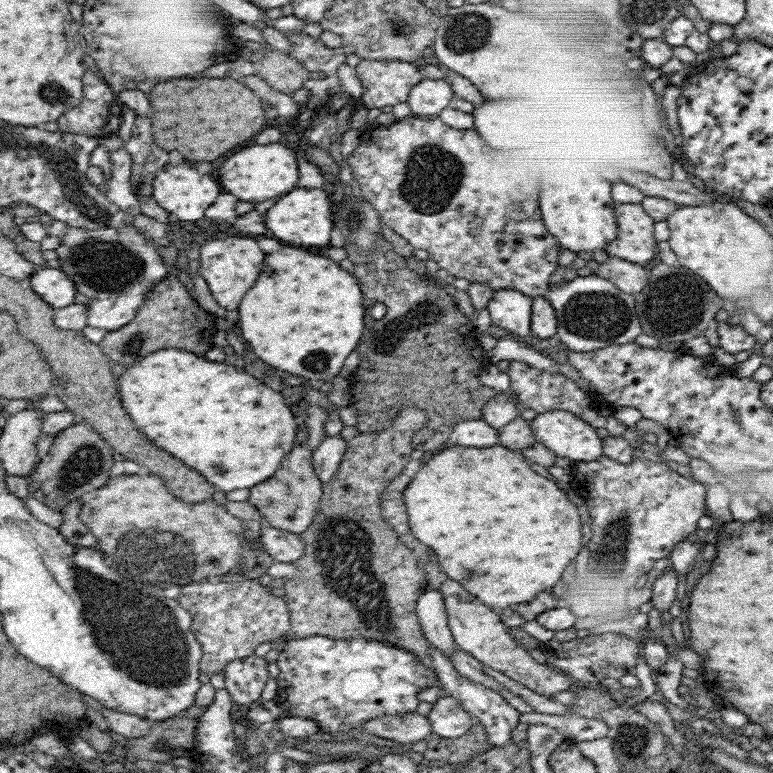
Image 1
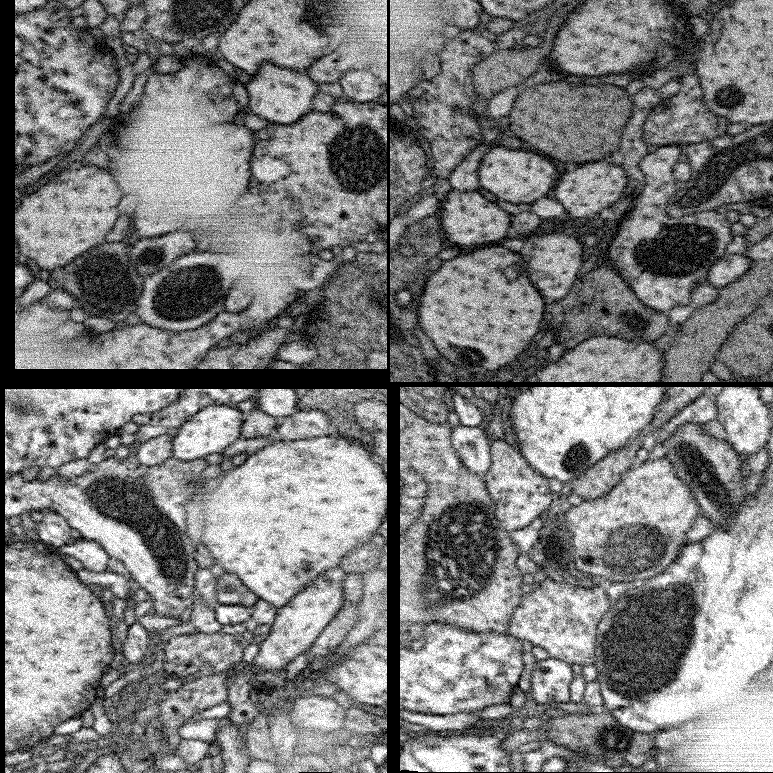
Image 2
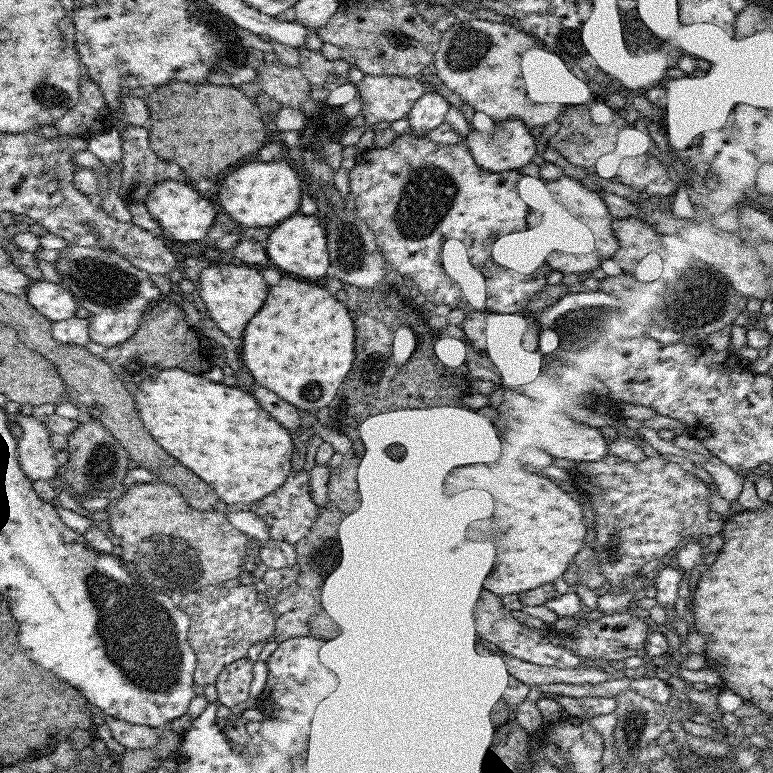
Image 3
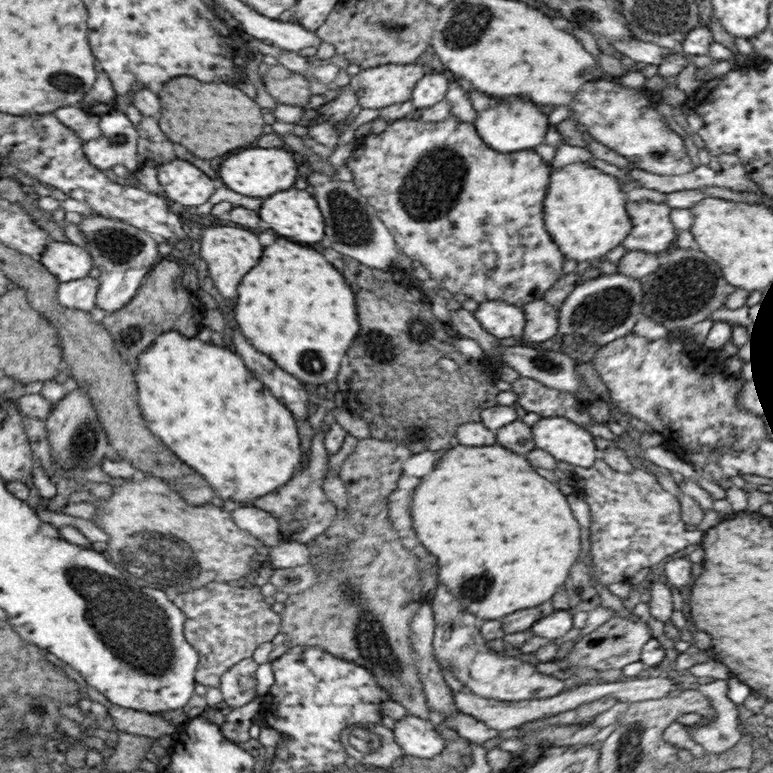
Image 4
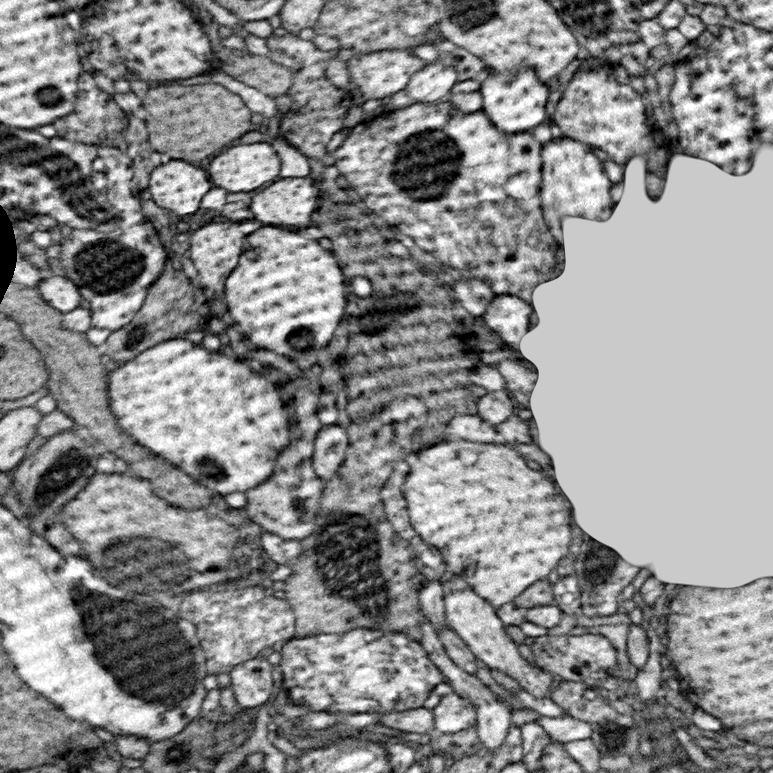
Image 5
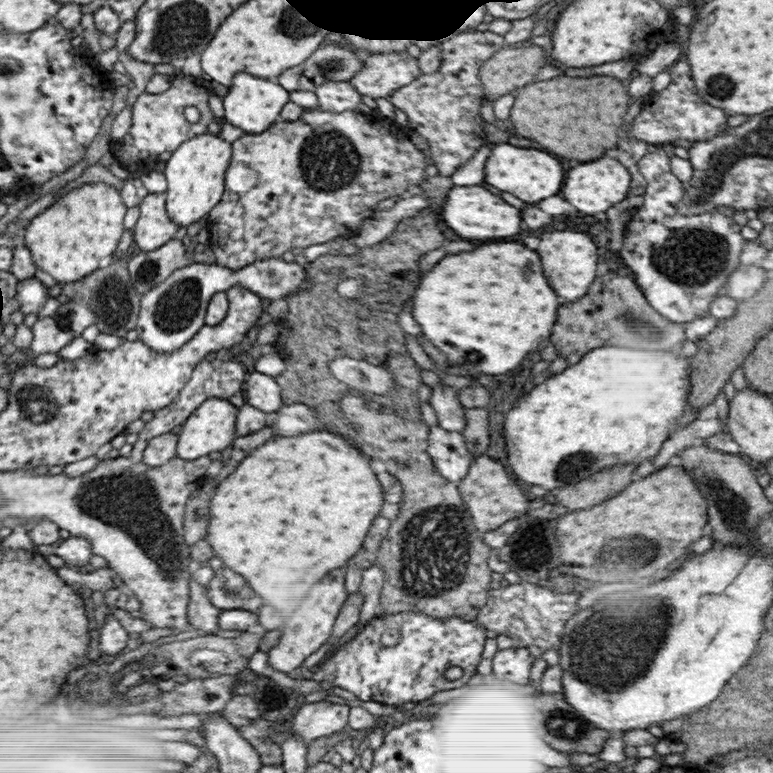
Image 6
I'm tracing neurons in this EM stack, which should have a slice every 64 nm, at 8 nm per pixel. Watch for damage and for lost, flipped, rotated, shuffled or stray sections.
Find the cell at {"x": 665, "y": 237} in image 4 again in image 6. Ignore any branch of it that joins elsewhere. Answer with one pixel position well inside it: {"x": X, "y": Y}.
{"x": 153, "y": 228}

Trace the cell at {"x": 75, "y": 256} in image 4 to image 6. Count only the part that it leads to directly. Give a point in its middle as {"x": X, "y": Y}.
{"x": 744, "y": 282}

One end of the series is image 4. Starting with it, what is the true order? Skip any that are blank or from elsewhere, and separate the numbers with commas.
4, 3, 1, 5, 2, 6

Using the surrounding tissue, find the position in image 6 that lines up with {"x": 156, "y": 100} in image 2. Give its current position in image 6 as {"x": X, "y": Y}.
{"x": 145, "y": 120}

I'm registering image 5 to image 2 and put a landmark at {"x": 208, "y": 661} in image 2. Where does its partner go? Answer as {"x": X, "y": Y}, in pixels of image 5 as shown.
{"x": 565, "y": 662}

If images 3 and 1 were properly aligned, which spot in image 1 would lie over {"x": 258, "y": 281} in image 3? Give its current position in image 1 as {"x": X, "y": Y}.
{"x": 260, "y": 252}

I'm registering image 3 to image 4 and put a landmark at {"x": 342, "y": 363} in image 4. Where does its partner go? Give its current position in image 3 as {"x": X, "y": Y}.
{"x": 340, "y": 391}

